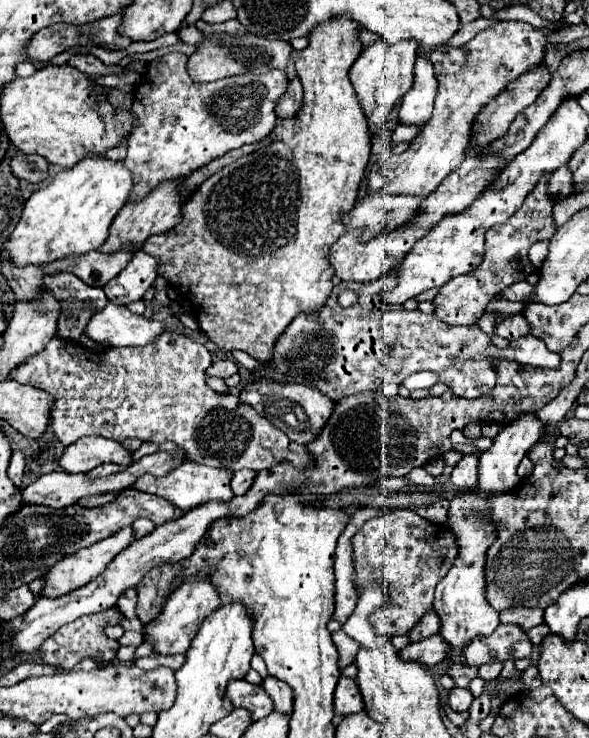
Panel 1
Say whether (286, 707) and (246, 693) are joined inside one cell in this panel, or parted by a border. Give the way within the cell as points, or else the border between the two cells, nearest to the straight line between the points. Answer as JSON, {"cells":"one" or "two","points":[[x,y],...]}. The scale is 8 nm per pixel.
{"cells":"two","points":[[260,685],[261,687],[263,687],[263,689],[265,689],[265,691],[269,694],[269,697],[271,697],[271,699],[273,700],[274,710]]}

